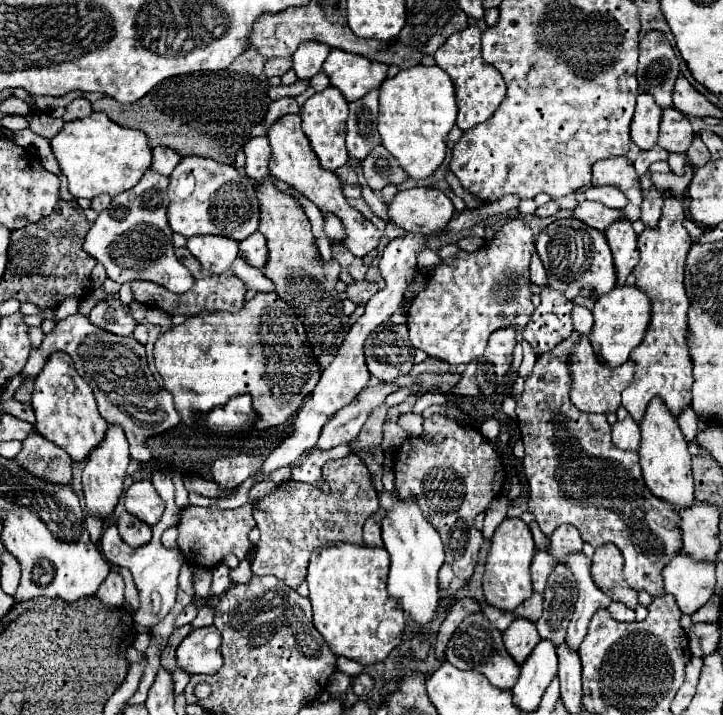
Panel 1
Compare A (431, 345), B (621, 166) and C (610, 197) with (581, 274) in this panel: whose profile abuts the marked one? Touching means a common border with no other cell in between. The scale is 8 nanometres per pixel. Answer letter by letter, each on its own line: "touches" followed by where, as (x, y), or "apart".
A: touches (535, 243)
B: apart
C: apart

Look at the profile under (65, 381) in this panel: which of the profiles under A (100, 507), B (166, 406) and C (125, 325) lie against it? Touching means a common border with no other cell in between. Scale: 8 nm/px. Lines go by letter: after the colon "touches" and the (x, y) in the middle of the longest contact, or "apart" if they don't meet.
A: touches (98, 445)
B: touches (85, 381)
C: apart

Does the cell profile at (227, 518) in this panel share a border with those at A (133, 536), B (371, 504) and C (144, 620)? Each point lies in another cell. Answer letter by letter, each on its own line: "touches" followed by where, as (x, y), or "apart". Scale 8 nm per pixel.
A: apart
B: touches (252, 515)
C: touches (180, 552)

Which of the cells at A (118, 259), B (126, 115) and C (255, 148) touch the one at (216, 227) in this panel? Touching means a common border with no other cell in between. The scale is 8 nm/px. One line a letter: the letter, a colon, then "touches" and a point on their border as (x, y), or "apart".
A: touches (168, 206)
B: touches (208, 157)
C: touches (251, 178)

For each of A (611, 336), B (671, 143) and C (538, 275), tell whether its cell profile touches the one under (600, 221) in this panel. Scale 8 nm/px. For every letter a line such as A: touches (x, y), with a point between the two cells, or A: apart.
A: apart
B: apart
C: apart

